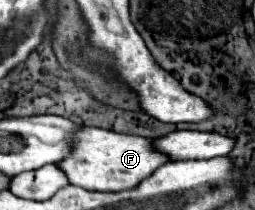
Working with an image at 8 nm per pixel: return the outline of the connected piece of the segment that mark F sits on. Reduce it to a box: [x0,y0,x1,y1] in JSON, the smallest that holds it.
[58,128,170,192]

